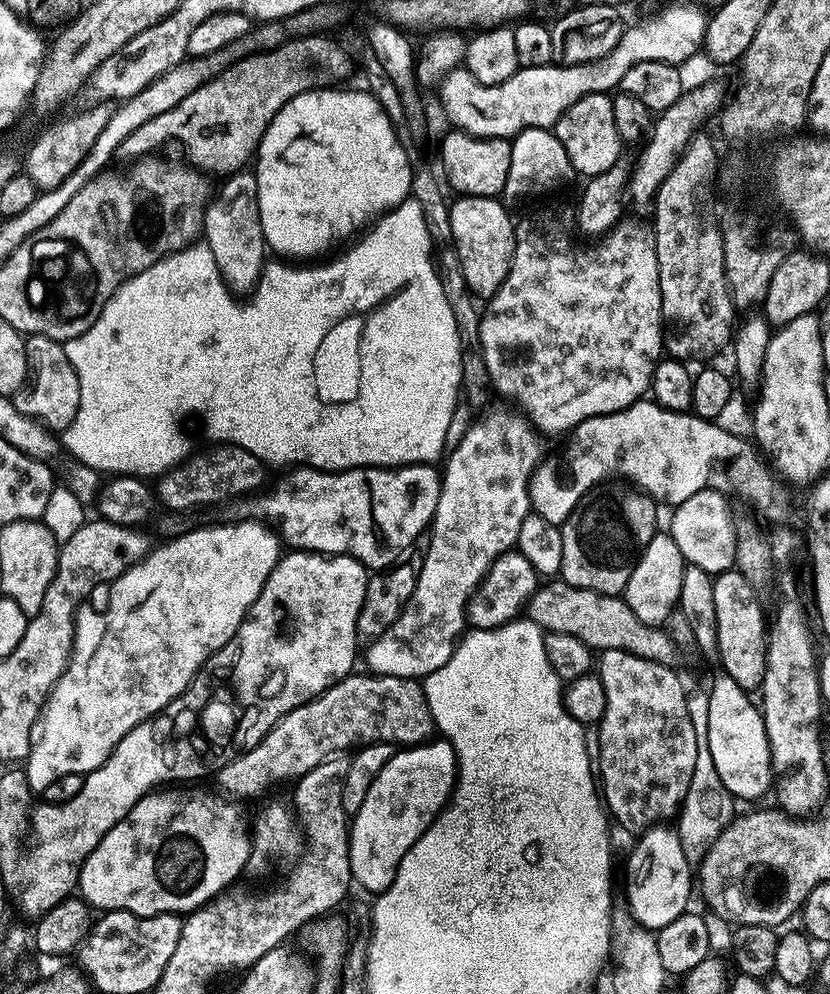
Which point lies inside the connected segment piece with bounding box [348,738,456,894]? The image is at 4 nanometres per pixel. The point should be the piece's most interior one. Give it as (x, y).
(410, 791)

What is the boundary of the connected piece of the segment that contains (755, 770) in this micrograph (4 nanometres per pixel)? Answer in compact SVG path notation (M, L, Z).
M717 674L712 680L712 689L707 689L709 698L709 748L715 769L724 786L735 798L741 796L769 795L774 784L772 755L764 725L764 714L752 705L749 693L734 678Z

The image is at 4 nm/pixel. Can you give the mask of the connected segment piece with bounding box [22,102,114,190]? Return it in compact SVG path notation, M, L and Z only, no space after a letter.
M96 102L93 108L80 112L77 116L68 116L57 124L52 124L28 148L28 157L22 160L23 171L36 184L37 189L45 190L58 187L72 171L86 158L87 152L98 139L110 121L114 111L108 102Z

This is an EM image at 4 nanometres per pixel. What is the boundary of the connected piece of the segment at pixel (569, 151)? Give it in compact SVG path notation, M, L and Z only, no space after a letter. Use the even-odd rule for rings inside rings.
M606 92L598 94L586 94L558 118L554 131L558 142L566 150L566 158L570 158L573 173L584 175L584 178L591 178L610 170L617 160L621 159L622 141L618 129L614 124L613 97Z

